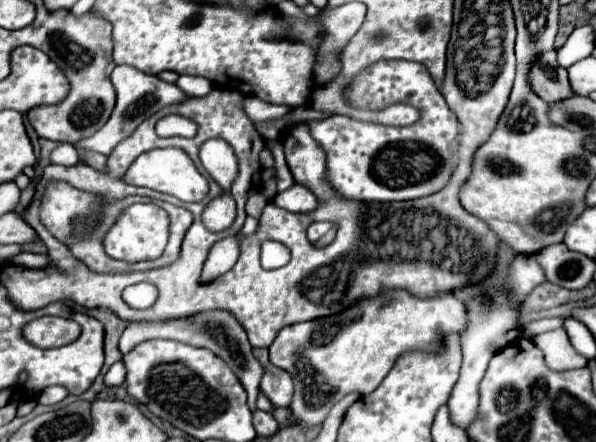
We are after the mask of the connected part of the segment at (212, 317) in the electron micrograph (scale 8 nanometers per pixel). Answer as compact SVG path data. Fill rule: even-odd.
M205 310L205 314L193 314L191 318L175 318L175 320L167 320L167 322L131 322L121 336L119 350L123 354L127 354L139 342L153 340L153 338L169 338L169 340L177 340L177 342L183 342L189 346L207 348L213 354L217 354L219 358L223 358L225 362L227 362L227 358L231 360L231 370L235 372L235 376L243 384L243 388L249 396L247 404L253 410L255 400L257 400L257 392L259 392L259 382L263 376L263 368L251 354L251 344L247 340L247 334L243 330L237 330L237 326L239 326L239 320L229 310Z

